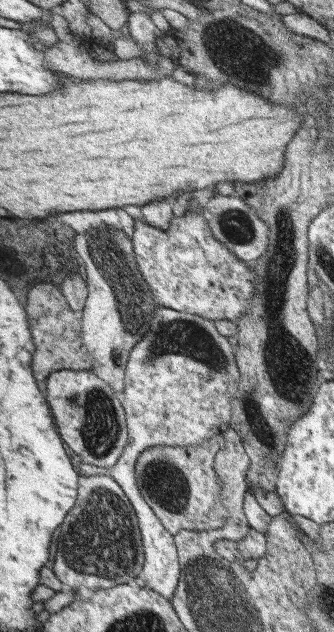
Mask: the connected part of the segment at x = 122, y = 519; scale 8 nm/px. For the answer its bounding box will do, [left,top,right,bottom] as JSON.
[52,474,146,590]

